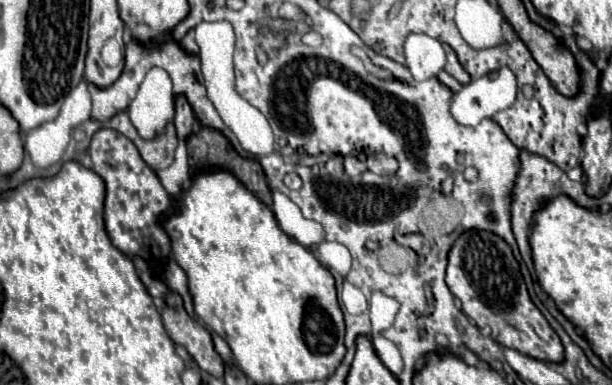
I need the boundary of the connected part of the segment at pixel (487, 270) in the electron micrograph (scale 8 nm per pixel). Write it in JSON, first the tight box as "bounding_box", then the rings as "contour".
{"bounding_box":[445,230,565,364],"contour":[[[479,230],[459,236],[449,252],[445,282],[453,296],[461,300],[465,316],[469,316],[477,328],[485,328],[487,324],[491,328],[491,338],[497,344],[543,362],[559,364],[565,360],[565,350],[559,336],[531,302],[519,272],[519,264],[513,258],[507,242],[499,236]]]}

